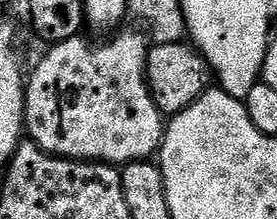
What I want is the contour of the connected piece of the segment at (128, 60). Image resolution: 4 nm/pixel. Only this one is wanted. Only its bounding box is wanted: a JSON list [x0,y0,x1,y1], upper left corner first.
[23,31,165,167]

